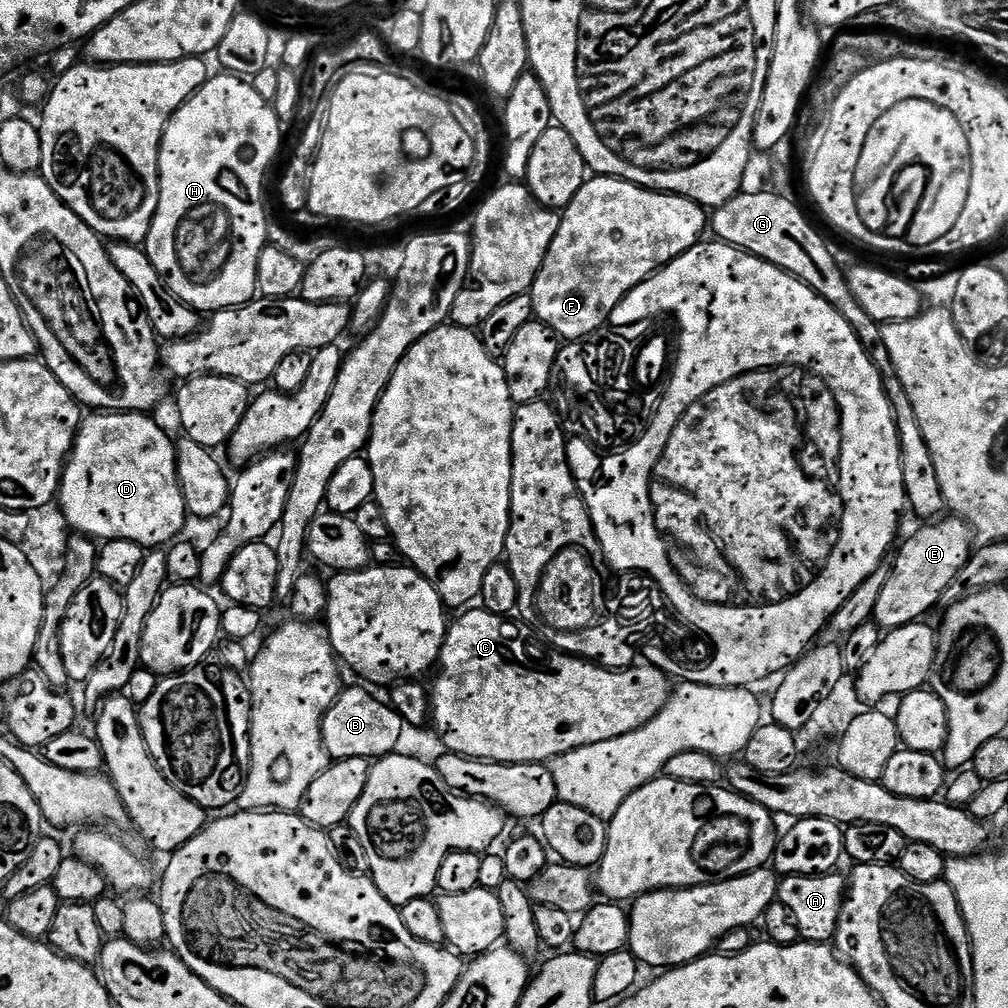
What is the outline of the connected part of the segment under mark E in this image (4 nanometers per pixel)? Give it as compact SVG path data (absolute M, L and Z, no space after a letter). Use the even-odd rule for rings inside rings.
M940 518L935 522L925 523L904 545L899 545L891 561L892 573L886 578L886 586L878 598L874 617L881 629L891 630L907 624L923 621L932 607L940 604L942 594L950 582L966 566L969 556L974 551L974 533L959 518Z

